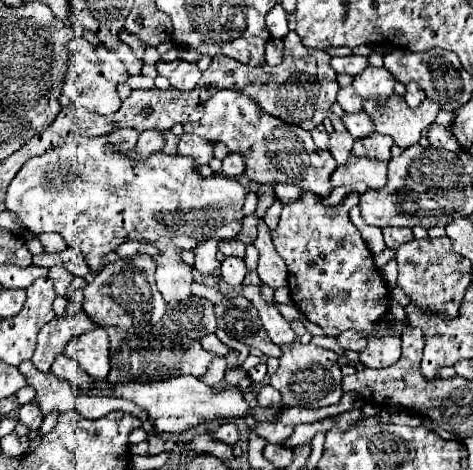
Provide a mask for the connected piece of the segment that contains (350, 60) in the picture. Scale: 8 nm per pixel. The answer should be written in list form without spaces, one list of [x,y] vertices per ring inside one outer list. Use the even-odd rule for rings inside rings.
[[[347,56],[347,58],[331,58],[331,66],[337,74],[349,74],[349,76],[357,76],[359,72],[363,72],[369,66],[369,58],[367,56]]]

